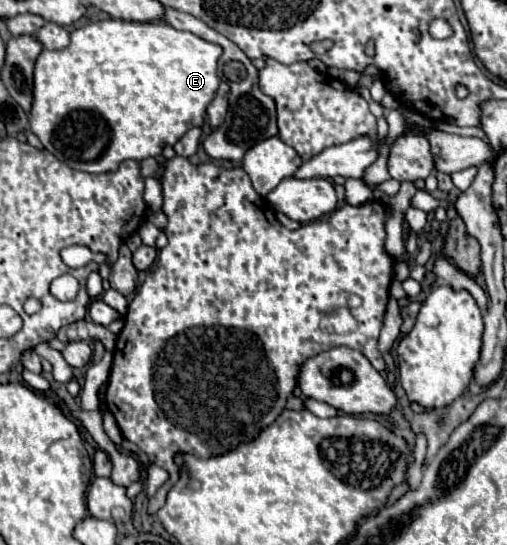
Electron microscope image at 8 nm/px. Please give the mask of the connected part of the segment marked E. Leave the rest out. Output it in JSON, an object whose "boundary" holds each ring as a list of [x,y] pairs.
{"boundary":[[[100,20],[94,24],[88,24],[84,28],[78,28],[70,34],[70,44],[62,50],[42,50],[42,54],[36,60],[34,68],[34,98],[32,98],[32,110],[30,110],[30,128],[32,132],[40,138],[42,146],[54,154],[58,160],[66,162],[74,170],[82,172],[114,172],[124,160],[144,160],[148,156],[160,156],[164,150],[164,144],[174,146],[182,134],[190,126],[202,126],[204,116],[206,116],[206,106],[214,98],[220,78],[216,74],[218,68],[218,58],[222,54],[222,48],[216,44],[210,44],[192,32],[182,32],[172,28],[166,22],[130,22],[126,20]]]}

